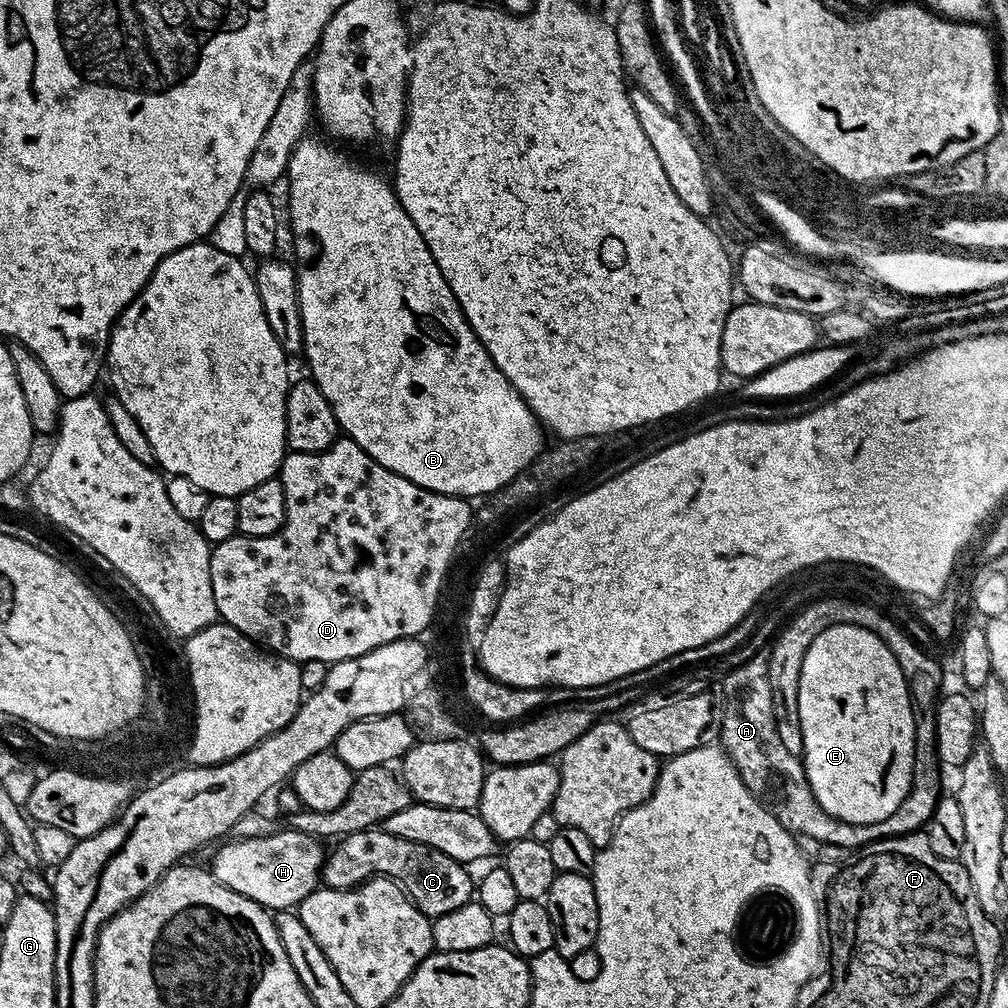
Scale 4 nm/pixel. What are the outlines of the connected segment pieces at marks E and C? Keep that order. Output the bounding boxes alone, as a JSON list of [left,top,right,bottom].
[[796,623,914,824],[322,826,474,918]]

